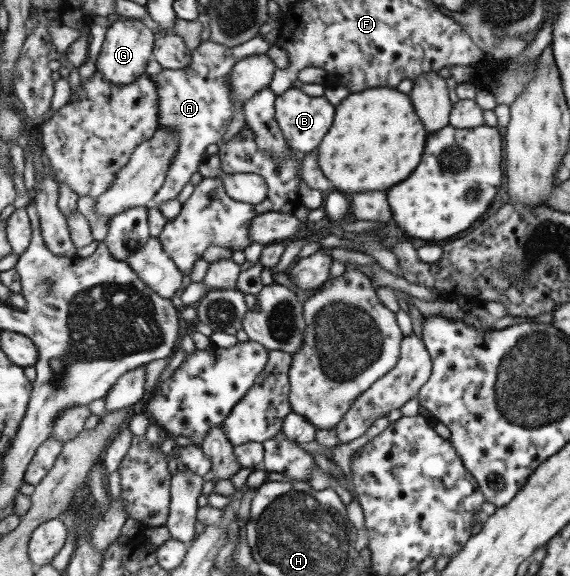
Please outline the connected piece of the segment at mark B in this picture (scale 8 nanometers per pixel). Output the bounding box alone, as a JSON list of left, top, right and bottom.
[275,87,336,155]

